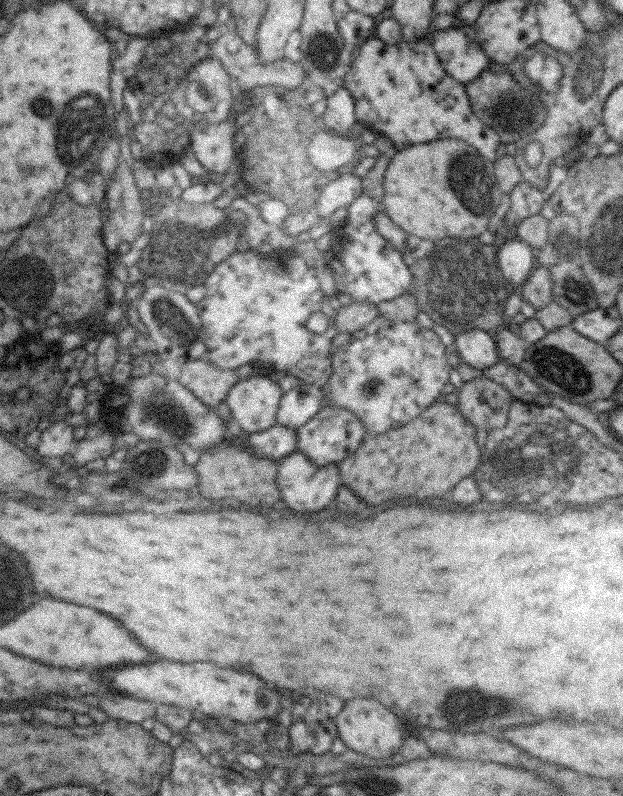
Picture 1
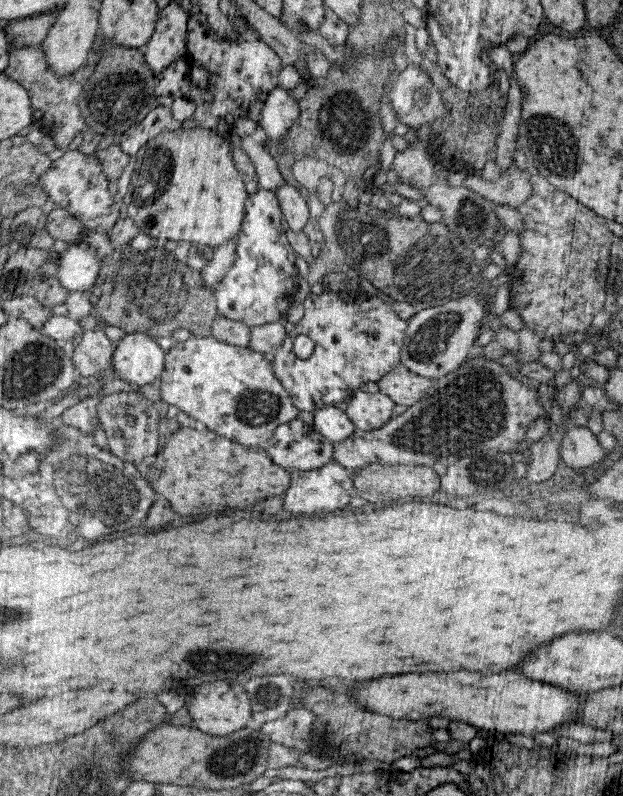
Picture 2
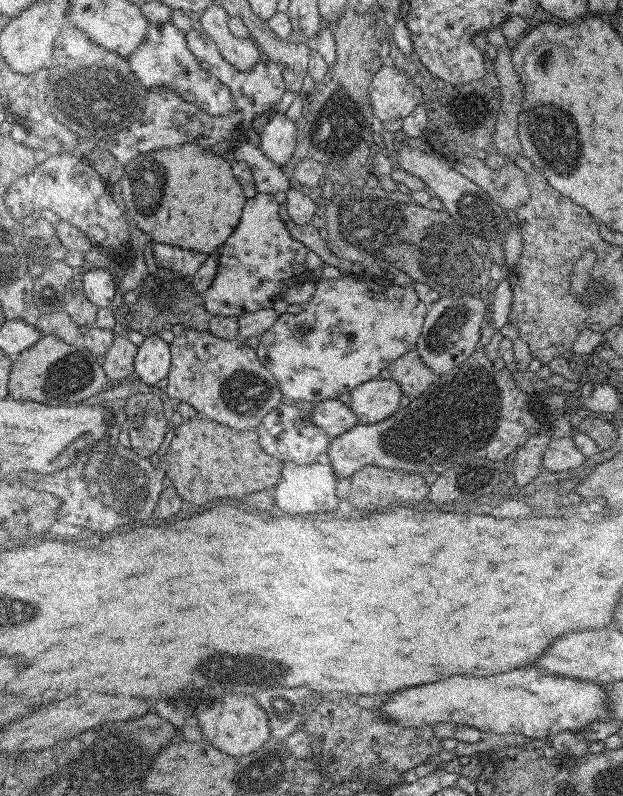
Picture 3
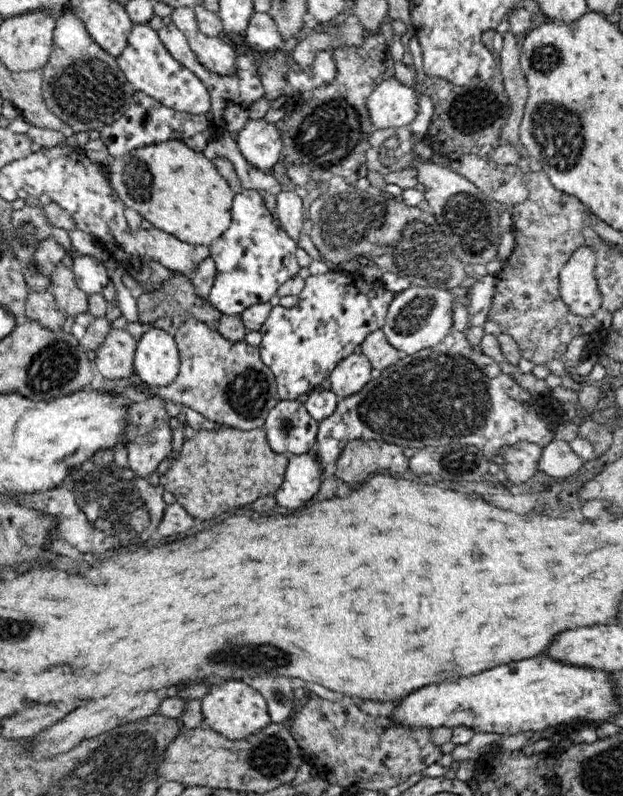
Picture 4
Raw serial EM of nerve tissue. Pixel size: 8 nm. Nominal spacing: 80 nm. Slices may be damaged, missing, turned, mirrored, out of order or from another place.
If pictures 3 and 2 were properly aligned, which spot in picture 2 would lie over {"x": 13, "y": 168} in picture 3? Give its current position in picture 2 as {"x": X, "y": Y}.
{"x": 21, "y": 167}

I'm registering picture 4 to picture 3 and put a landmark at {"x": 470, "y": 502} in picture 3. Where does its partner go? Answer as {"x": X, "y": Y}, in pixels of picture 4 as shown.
{"x": 455, "y": 484}

